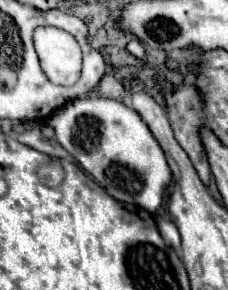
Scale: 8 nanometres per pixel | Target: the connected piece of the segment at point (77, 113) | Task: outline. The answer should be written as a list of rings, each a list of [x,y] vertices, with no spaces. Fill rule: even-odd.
[[[82,97],[58,107],[48,125],[54,127],[58,143],[94,177],[114,199],[134,203],[154,213],[172,181],[166,155],[144,119],[126,103],[110,97]]]

